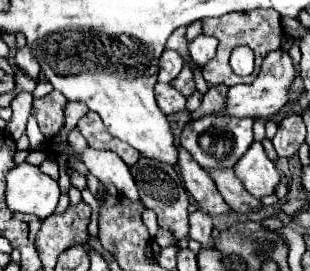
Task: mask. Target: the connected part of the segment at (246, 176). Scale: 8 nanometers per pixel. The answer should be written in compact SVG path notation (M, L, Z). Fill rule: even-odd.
M255 142L233 170L243 182L245 190L259 200L275 194L275 188L281 182L281 176L261 142Z

